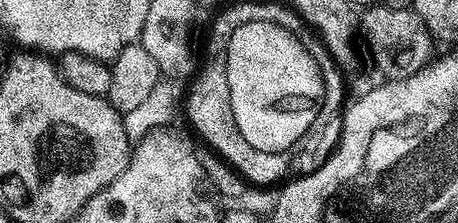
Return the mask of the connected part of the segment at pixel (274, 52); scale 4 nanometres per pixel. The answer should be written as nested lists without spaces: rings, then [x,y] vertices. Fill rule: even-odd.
[[[261,18],[254,22],[246,22],[246,26],[238,26],[230,38],[228,47],[228,65],[226,74],[230,82],[230,106],[234,110],[234,122],[238,122],[238,130],[242,130],[242,138],[254,146],[254,150],[263,152],[285,152],[314,122],[324,97],[322,74],[318,70],[318,62],[310,58],[310,50],[298,42],[298,38],[283,23],[275,24],[272,20]]]

